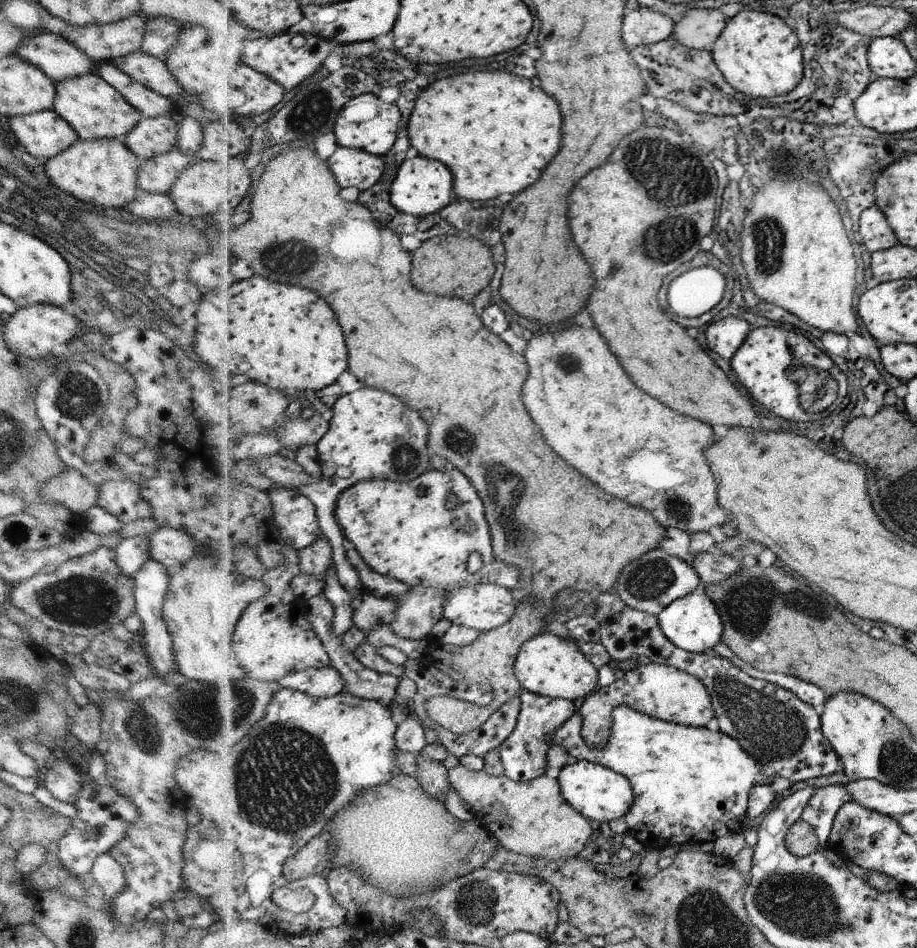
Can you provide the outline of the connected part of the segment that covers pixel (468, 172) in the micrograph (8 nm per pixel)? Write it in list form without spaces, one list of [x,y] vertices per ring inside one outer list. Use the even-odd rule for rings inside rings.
[[[484,70],[484,72],[464,72],[462,74],[456,74],[456,76],[448,76],[448,78],[442,78],[438,80],[438,84],[432,84],[430,88],[426,87],[426,92],[420,94],[413,117],[410,121],[410,134],[413,142],[413,146],[420,152],[420,154],[441,160],[445,162],[457,176],[457,196],[458,198],[466,200],[488,200],[492,198],[496,200],[498,196],[505,195],[508,198],[520,190],[524,190],[526,186],[534,184],[542,170],[546,168],[546,164],[556,156],[556,152],[560,150],[562,142],[562,114],[560,114],[560,108],[556,104],[554,98],[550,98],[542,88],[538,88],[536,81],[529,78],[514,74],[513,72],[496,72],[496,70]]]

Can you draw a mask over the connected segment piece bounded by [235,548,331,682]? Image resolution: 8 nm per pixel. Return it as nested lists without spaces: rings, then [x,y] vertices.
[[[286,548],[284,552],[289,564],[269,568],[264,574],[261,580],[266,584],[265,596],[245,612],[235,636],[237,655],[249,676],[264,682],[281,681],[289,674],[331,664],[331,656],[322,637],[308,618],[308,606],[302,598],[298,598],[293,587],[293,580],[302,570],[299,551]]]

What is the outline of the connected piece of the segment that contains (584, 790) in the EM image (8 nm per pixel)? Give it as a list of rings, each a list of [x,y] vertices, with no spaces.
[[[576,761],[566,765],[560,772],[557,779],[560,781],[561,793],[565,800],[573,805],[582,816],[587,819],[607,822],[623,818],[633,806],[635,794],[633,793],[630,781],[621,774],[614,772],[598,763],[588,761]]]

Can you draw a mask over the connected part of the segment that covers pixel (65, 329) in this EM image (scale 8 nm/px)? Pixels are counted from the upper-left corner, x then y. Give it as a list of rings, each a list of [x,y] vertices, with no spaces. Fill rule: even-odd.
[[[47,304],[19,309],[5,318],[4,342],[14,354],[39,361],[51,354],[58,344],[70,344],[81,333],[79,320],[65,309]]]

